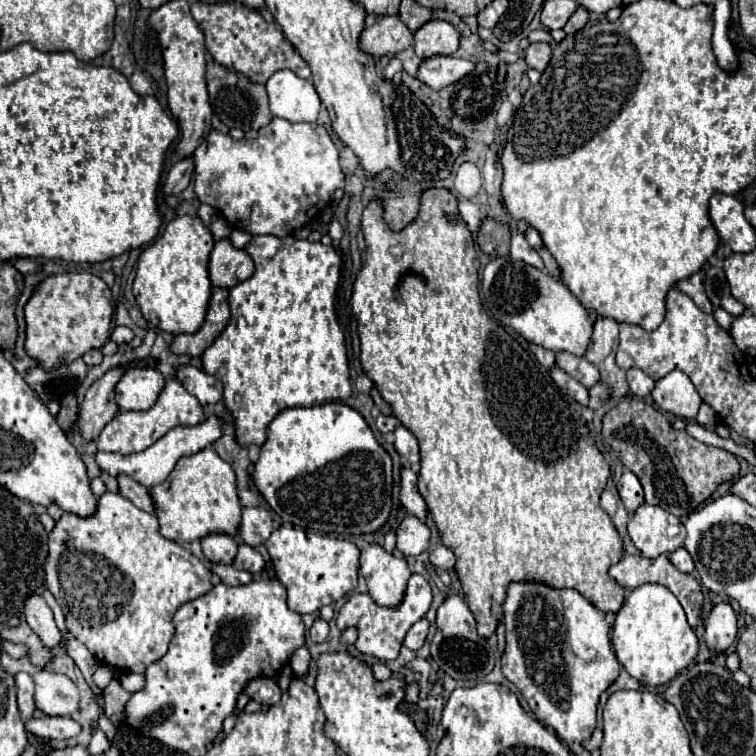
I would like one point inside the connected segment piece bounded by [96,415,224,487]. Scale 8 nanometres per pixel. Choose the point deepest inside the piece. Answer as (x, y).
(152, 466)

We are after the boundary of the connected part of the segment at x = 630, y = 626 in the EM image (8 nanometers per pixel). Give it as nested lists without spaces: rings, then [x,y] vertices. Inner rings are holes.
[[[658,583],[640,585],[628,595],[628,599],[624,601],[622,609],[616,615],[616,623],[614,623],[614,631],[612,631],[612,647],[614,647],[614,653],[620,661],[620,665],[628,671],[628,675],[632,675],[642,685],[650,685],[650,687],[658,687],[658,685],[672,681],[698,655],[698,639],[696,639],[694,631],[690,629],[690,625],[686,623],[682,605],[664,585],[658,585]]]

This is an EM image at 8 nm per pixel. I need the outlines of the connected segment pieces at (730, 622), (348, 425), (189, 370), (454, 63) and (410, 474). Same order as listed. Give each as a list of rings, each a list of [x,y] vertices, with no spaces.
[[[728,603],[714,605],[714,609],[708,615],[704,641],[710,651],[724,653],[736,639],[738,627],[736,627],[736,613]]]
[[[342,403],[292,407],[276,415],[276,419],[268,425],[268,439],[262,445],[258,461],[254,463],[252,479],[260,495],[284,521],[304,529],[308,527],[338,535],[372,533],[386,523],[392,509],[392,459],[378,445],[362,415]]]
[[[182,365],[178,369],[178,379],[200,401],[200,405],[216,405],[218,401],[222,401],[222,383],[214,375],[208,375],[192,365]]]
[[[438,55],[438,57],[422,61],[418,69],[418,79],[430,85],[432,89],[444,89],[446,85],[460,81],[464,75],[472,71],[474,71],[474,63],[468,59]]]
[[[402,465],[400,469],[400,501],[410,515],[416,515],[420,519],[428,515],[426,503],[416,487],[416,473],[408,465]]]

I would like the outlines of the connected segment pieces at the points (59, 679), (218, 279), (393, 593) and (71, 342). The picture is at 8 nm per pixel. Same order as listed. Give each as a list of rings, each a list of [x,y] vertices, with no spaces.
[[[42,669],[32,679],[36,683],[34,703],[46,715],[72,715],[78,709],[78,689],[66,675]]]
[[[228,239],[216,243],[214,251],[210,253],[208,273],[212,287],[232,289],[238,283],[252,277],[254,263],[248,259],[248,253],[242,249],[234,249]]]
[[[370,543],[360,555],[360,573],[366,579],[368,593],[384,607],[396,607],[412,575],[406,559],[394,557],[378,543]]]
[[[56,273],[42,279],[24,305],[24,349],[44,371],[70,365],[90,349],[100,349],[110,339],[114,297],[108,285],[92,273]]]

